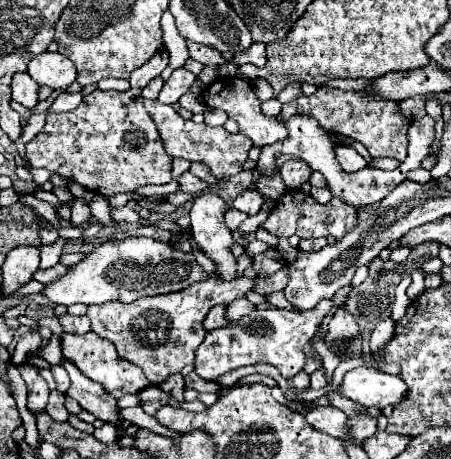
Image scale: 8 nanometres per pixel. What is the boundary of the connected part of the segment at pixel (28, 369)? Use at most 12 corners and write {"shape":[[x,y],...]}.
{"shape":[[30,361],[18,365],[28,385],[28,409],[44,411],[48,385]]}

